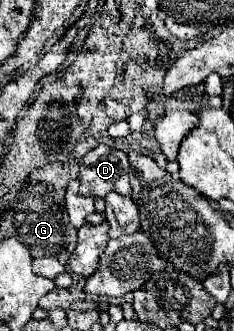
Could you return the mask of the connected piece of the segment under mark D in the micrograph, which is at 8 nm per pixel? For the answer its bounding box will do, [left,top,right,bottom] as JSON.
[79,144,131,198]

